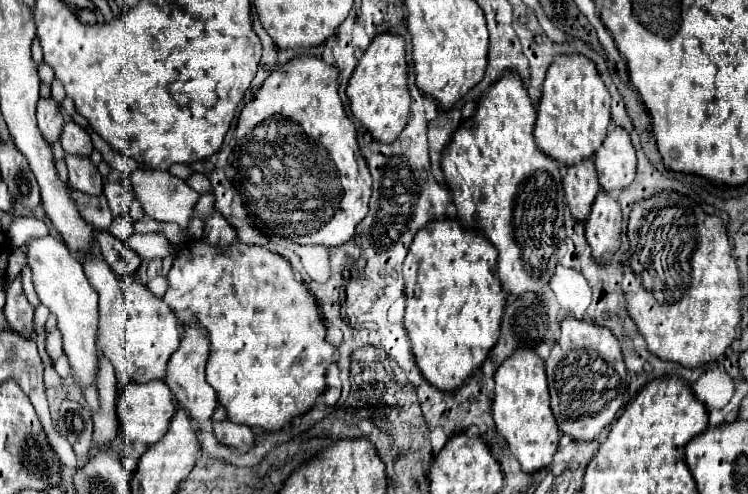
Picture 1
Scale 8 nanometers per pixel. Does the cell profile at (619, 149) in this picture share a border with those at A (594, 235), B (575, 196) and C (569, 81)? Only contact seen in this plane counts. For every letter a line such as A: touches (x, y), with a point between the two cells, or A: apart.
A: touches (608, 192)
B: touches (596, 172)
C: touches (602, 141)

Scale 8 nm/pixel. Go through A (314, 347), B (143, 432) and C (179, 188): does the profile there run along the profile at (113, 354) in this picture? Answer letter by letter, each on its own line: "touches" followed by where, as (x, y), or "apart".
A: touches (172, 309)
B: touches (140, 383)
C: apart

